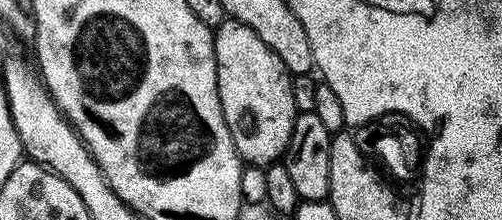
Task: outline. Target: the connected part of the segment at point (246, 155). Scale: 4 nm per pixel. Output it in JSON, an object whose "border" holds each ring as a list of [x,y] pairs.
{"border":[[[225,21],[215,28],[216,45],[216,80],[218,81],[218,97],[222,105],[222,113],[226,117],[226,125],[230,129],[230,137],[234,137],[236,151],[241,160],[248,165],[271,165],[283,156],[288,149],[290,133],[294,129],[294,121],[298,114],[296,95],[292,92],[293,76],[282,65],[282,61],[263,41],[244,23]]]}

